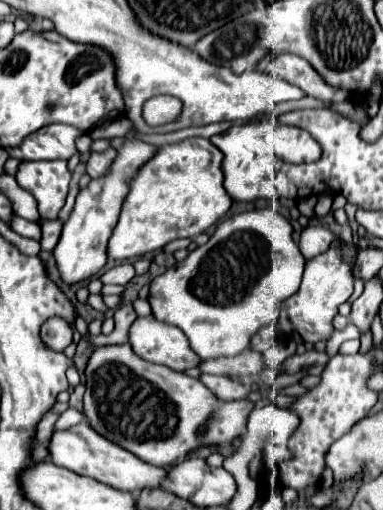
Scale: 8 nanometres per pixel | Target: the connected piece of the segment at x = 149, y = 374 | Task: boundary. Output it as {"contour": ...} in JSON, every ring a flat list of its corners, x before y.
{"contour":[[129,343,97,347,89,359,83,413,89,425,109,441,131,451,139,459,173,467,201,447,227,447,247,431,253,401,223,401,199,379,153,365,135,355]]}

